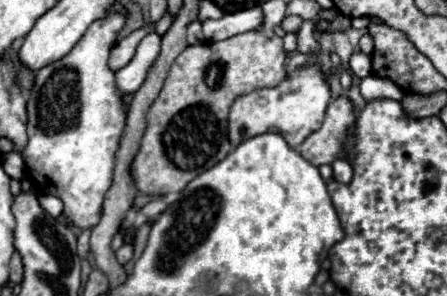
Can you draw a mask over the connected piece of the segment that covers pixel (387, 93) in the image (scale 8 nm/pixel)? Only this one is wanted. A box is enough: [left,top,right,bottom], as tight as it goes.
[360,74,404,102]

